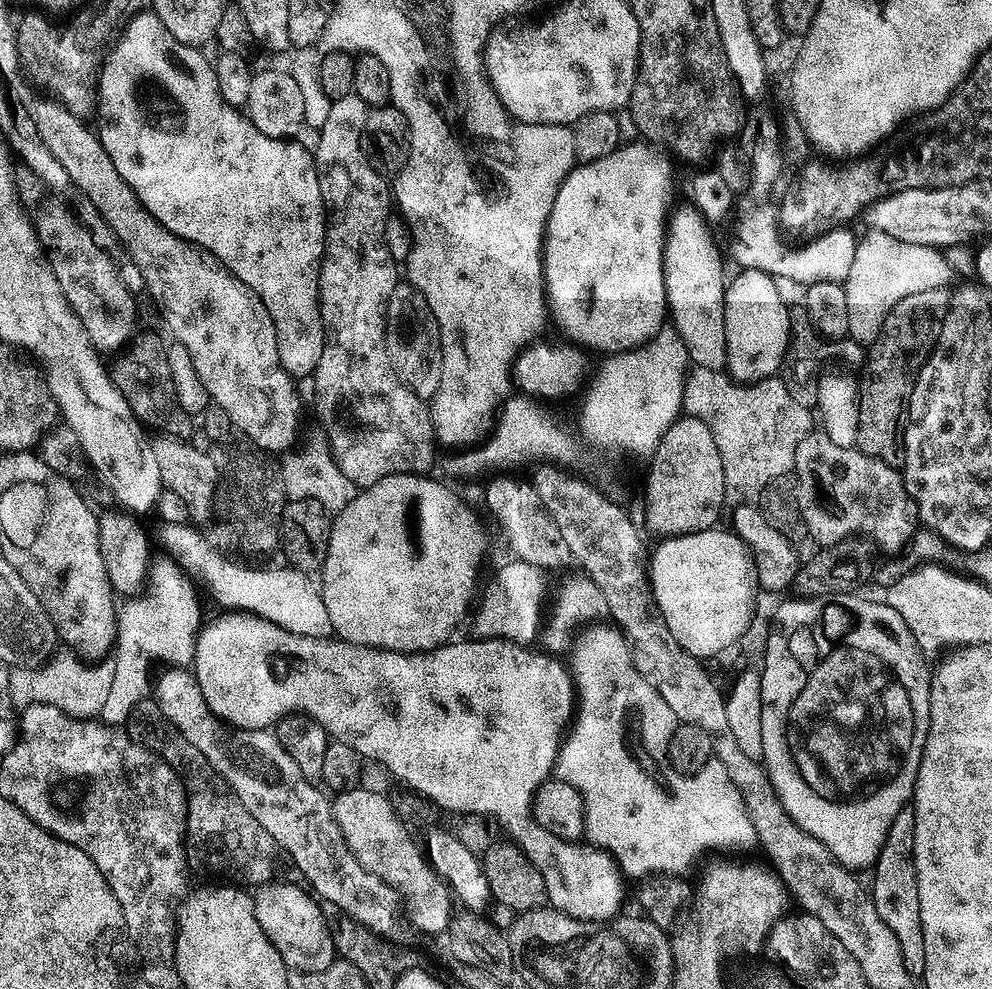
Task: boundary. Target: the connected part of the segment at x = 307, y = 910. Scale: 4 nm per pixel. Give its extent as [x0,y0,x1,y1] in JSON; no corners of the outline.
[254,882,337,972]

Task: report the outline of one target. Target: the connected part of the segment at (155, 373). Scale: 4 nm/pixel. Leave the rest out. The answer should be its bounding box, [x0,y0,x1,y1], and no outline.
[108,330,194,439]

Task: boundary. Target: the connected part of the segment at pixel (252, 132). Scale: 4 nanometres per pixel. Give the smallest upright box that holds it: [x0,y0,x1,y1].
[98,10,328,378]

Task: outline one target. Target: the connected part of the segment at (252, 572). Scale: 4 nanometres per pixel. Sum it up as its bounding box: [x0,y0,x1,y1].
[164,523,332,638]

